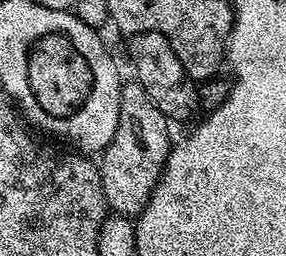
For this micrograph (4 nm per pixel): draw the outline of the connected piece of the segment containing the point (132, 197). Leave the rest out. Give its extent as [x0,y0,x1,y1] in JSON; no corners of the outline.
[100,128,172,218]

